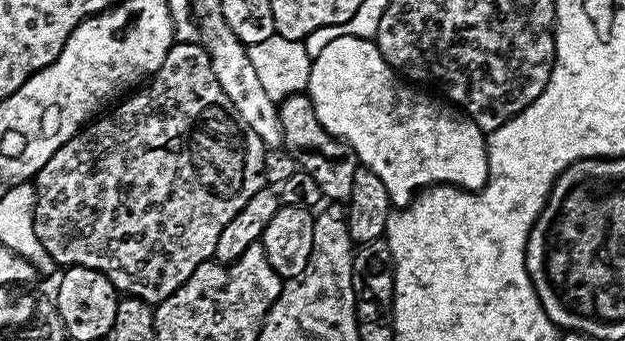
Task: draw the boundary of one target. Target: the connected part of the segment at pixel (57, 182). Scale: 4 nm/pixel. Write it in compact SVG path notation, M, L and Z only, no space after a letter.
M173 42L170 53L166 53L166 61L162 61L155 75L151 76L146 86L140 90L129 94L107 113L101 114L95 121L89 122L87 126L77 131L73 139L66 141L66 145L62 145L62 149L58 149L54 157L50 157L46 165L42 165L40 172L34 176L36 204L32 210L32 224L38 241L46 249L48 258L53 264L60 266L61 263L61 268L64 269L70 267L94 269L108 278L116 287L117 292L133 295L155 305L180 288L190 277L190 273L198 269L198 265L209 262L215 256L218 233L226 229L226 225L238 213L238 209L242 209L242 205L246 205L246 201L250 201L254 193L265 190L264 153L266 148L257 133L254 133L254 130L242 121L238 111L230 103L229 97L223 93L217 78L214 77L207 49L199 42Z

